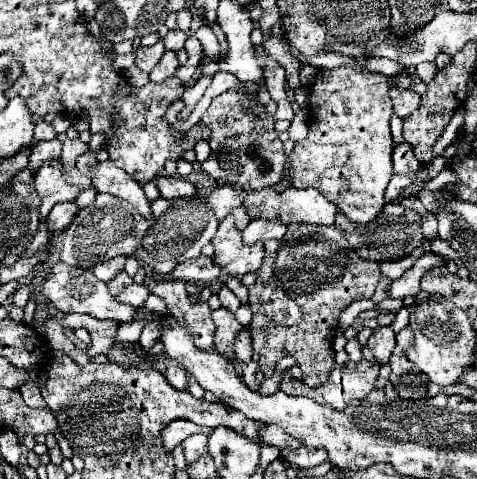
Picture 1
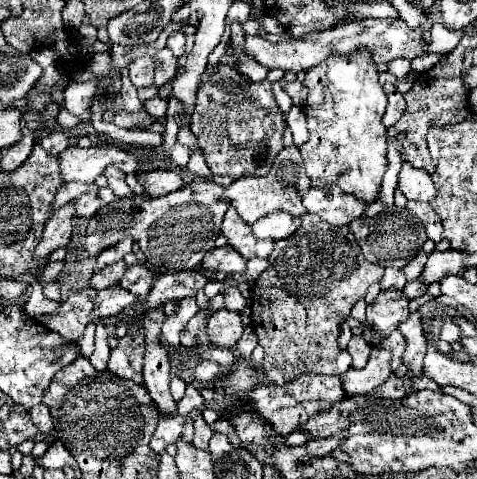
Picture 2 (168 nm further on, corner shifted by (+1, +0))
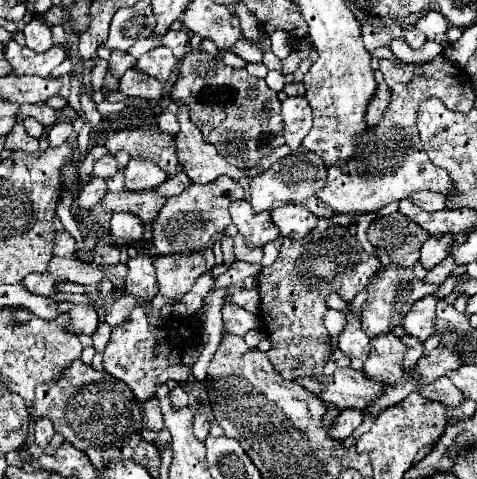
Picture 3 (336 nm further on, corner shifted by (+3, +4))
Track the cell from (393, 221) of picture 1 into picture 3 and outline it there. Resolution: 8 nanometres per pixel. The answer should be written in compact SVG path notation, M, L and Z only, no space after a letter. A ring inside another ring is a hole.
M395 211L387 217L377 217L367 229L367 237L373 247L389 253L391 263L409 267L419 261L419 249L431 235L401 211Z

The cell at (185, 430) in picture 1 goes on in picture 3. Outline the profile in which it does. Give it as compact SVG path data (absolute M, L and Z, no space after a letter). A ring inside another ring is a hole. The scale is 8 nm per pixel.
M151 397L145 405L143 405L143 439L149 443L157 441L159 431L163 429L163 417L161 417L161 409L157 405L157 397Z

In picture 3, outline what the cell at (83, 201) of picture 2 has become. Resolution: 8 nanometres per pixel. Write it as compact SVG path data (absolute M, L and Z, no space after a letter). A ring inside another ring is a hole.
M155 189L149 191L119 191L119 193L109 193L103 197L103 205L107 211L131 211L141 217L143 223L153 223L157 219L157 213L165 205L167 197L159 195Z

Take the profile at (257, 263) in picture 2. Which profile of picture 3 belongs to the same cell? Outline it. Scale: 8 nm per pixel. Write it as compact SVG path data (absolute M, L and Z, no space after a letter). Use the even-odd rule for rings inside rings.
M277 237L275 241L271 241L269 245L265 245L265 247L263 247L263 253L265 253L265 257L263 257L263 261L261 261L261 265L263 265L263 267L271 265L271 263L279 257L279 247L281 247L281 241L283 241L283 237Z

